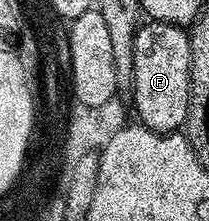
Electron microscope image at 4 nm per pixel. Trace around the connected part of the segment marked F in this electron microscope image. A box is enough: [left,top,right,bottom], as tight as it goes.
[131,21,189,133]

